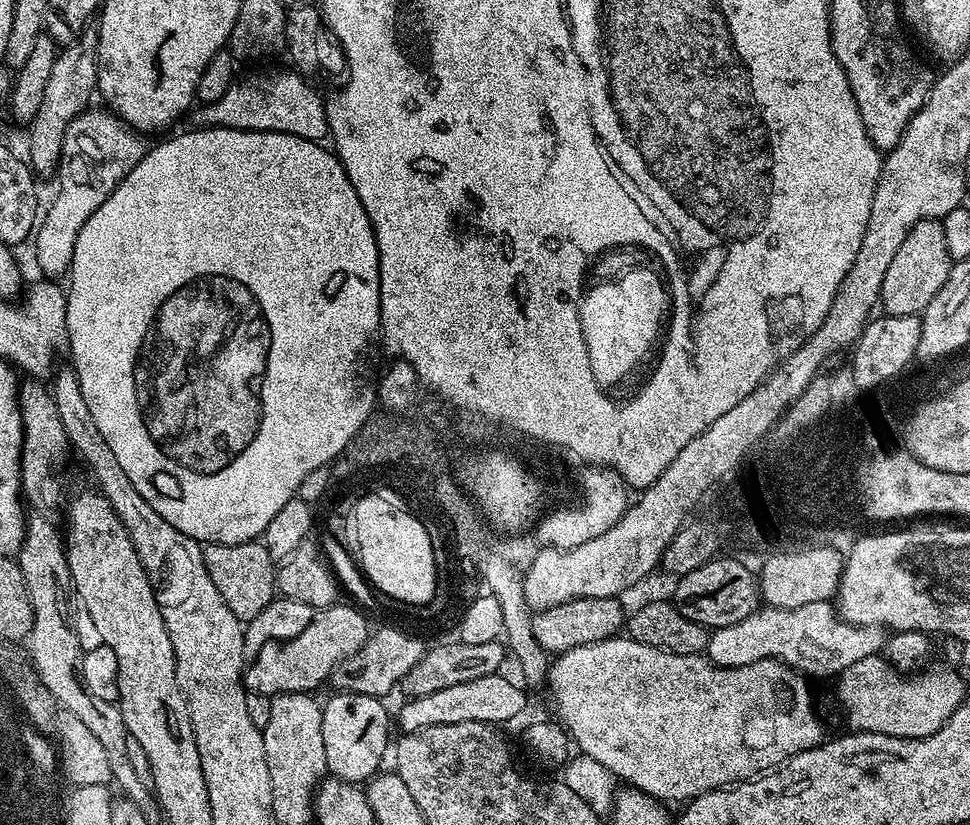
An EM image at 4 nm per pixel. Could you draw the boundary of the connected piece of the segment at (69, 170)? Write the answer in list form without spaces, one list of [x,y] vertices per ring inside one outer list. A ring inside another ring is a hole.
[[[85,110],[81,116],[74,118],[66,130],[66,138],[62,142],[62,154],[60,155],[60,166],[58,169],[58,181],[60,180],[60,189],[56,192],[56,197],[52,200],[52,205],[48,208],[48,213],[43,213],[38,227],[34,232],[34,241],[36,240],[36,264],[41,268],[43,275],[48,278],[60,278],[60,275],[67,273],[72,267],[74,258],[74,246],[78,242],[78,234],[82,226],[114,194],[114,190],[138,166],[138,162],[144,157],[146,151],[145,138],[139,131],[125,124],[115,112],[103,110],[104,112],[92,112]]]

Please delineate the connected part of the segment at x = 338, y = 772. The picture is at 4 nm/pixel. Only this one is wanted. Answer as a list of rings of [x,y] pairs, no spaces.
[[[340,690],[332,695],[336,696],[330,697],[328,701],[325,699],[322,704],[324,709],[324,713],[322,714],[322,742],[326,746],[326,762],[328,763],[328,772],[331,773],[331,775],[337,776],[339,780],[346,780],[350,784],[363,785],[381,771],[382,765],[380,765],[380,763],[384,760],[384,751],[386,751],[387,748],[389,751],[390,740],[388,744],[388,720],[390,724],[390,712],[388,716],[387,710],[384,709],[385,701],[378,696],[367,696],[361,692],[350,692],[347,690]]]

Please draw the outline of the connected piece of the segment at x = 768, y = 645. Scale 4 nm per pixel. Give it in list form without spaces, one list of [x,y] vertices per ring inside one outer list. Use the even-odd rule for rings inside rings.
[[[823,600],[822,602],[810,602],[810,606],[798,606],[797,608],[760,606],[749,617],[743,618],[742,622],[715,629],[708,637],[706,656],[719,668],[750,666],[759,660],[780,660],[808,678],[813,678],[812,676],[836,678],[845,668],[854,666],[854,662],[862,662],[862,658],[877,655],[885,647],[885,643],[886,636],[881,629],[845,624],[840,619],[839,611],[829,601]]]

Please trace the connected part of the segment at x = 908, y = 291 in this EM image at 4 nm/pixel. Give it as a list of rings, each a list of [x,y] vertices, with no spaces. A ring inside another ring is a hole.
[[[935,219],[918,222],[918,226],[910,230],[906,242],[898,246],[898,254],[894,254],[890,266],[886,266],[886,278],[882,278],[879,307],[889,316],[902,314],[920,316],[924,308],[930,306],[930,298],[934,298],[934,294],[942,290],[953,263],[950,250],[946,250],[946,233],[942,231],[941,221]]]

